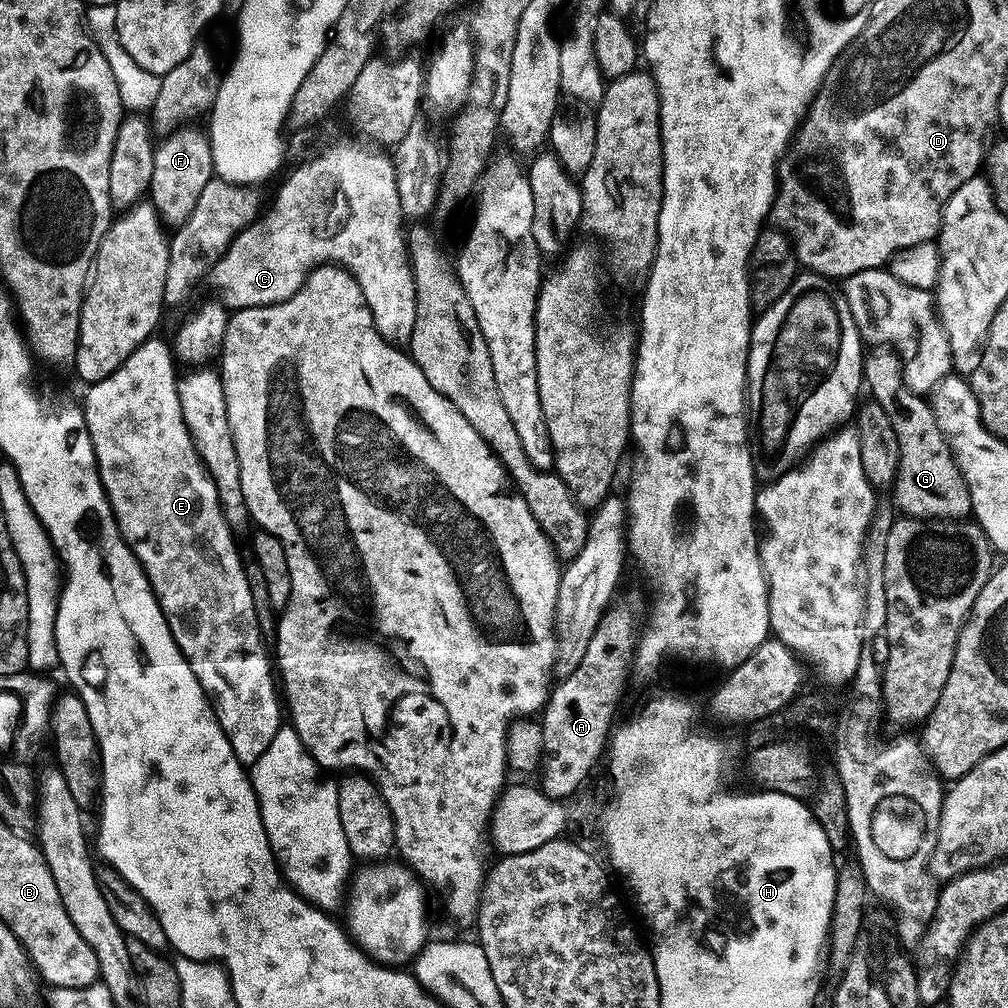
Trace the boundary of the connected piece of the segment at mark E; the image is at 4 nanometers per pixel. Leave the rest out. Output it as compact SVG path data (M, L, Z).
M156 339L143 340L130 354L130 358L126 358L126 362L122 362L122 366L118 366L118 370L114 370L114 374L102 378L96 384L87 385L86 391L88 393L85 394L84 400L82 399L84 421L88 427L90 442L94 446L96 465L100 471L102 486L106 490L112 513L118 522L120 536L138 558L138 562L150 582L152 592L158 598L158 606L162 606L162 614L170 626L170 634L174 634L174 642L178 642L178 650L182 650L182 654L190 662L190 670L194 670L194 674L200 685L204 687L205 692L208 693L209 697L214 698L216 717L230 742L230 746L234 746L234 754L238 758L238 762L250 766L258 758L262 758L266 746L270 746L270 742L274 742L274 734L278 734L278 730L282 727L282 700L278 695L278 684L274 679L274 664L270 659L269 649L268 652L264 649L266 637L262 635L258 626L254 598L250 598L250 585L246 582L242 552L236 549L236 540L232 537L235 535L233 529L228 527L224 517L224 511L218 498L218 490L214 490L214 482L205 470L204 463L198 458L198 450L194 446L194 442L190 438L190 430L186 430L186 422L182 418L182 406L178 402L178 390L176 389L178 364L174 359L173 349L167 339L166 341Z

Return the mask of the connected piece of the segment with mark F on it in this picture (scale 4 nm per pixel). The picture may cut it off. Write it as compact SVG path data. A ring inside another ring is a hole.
M190 126L173 128L157 143L154 154L150 200L161 214L161 219L170 226L185 224L190 218L198 202L198 194L202 194L206 182L213 180L218 168L213 141L212 144L208 141L208 136L202 129L188 127Z

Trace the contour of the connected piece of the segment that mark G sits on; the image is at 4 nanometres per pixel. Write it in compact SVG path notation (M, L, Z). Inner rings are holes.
M876 346L865 355L863 383L872 391L871 399L890 418L890 426L894 426L894 434L898 434L898 450L900 451L900 469L896 475L894 493L896 504L904 516L916 516L919 520L962 520L971 513L970 490L962 478L962 470L950 450L948 440L942 434L938 422L932 413L932 405L921 393L911 392L904 381L904 371L900 365L900 357L887 346Z

